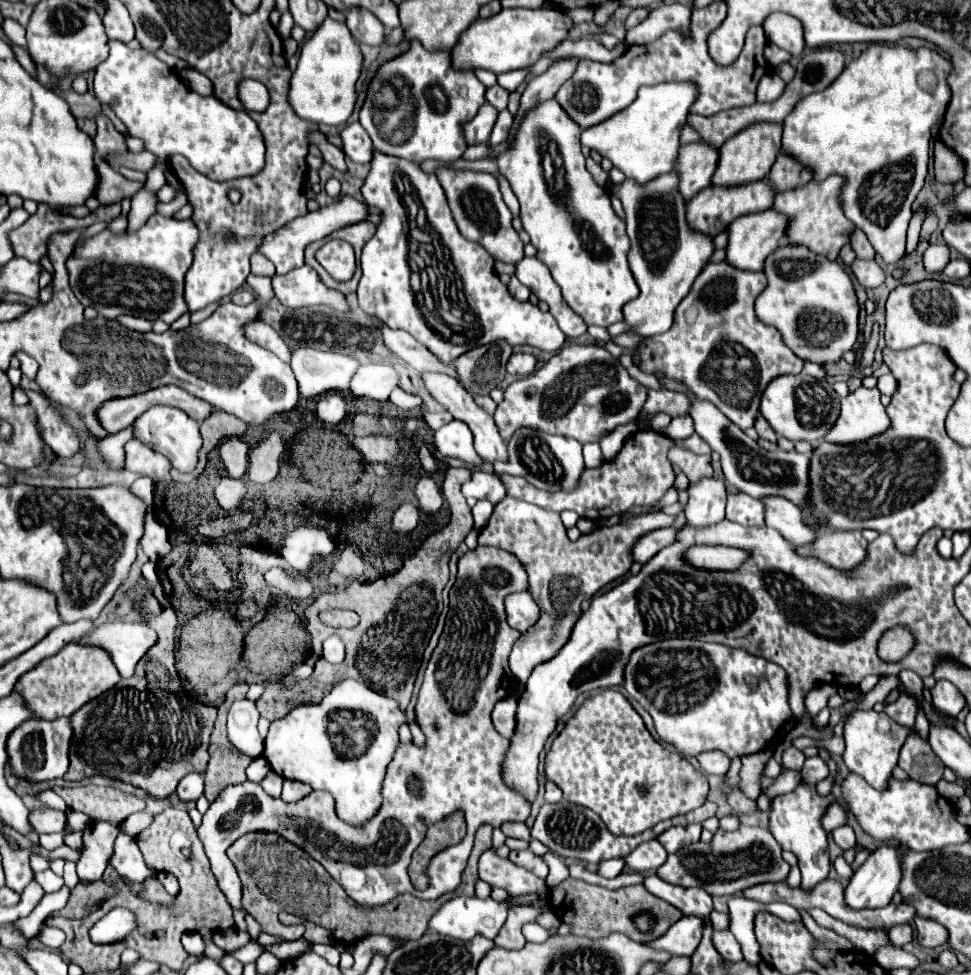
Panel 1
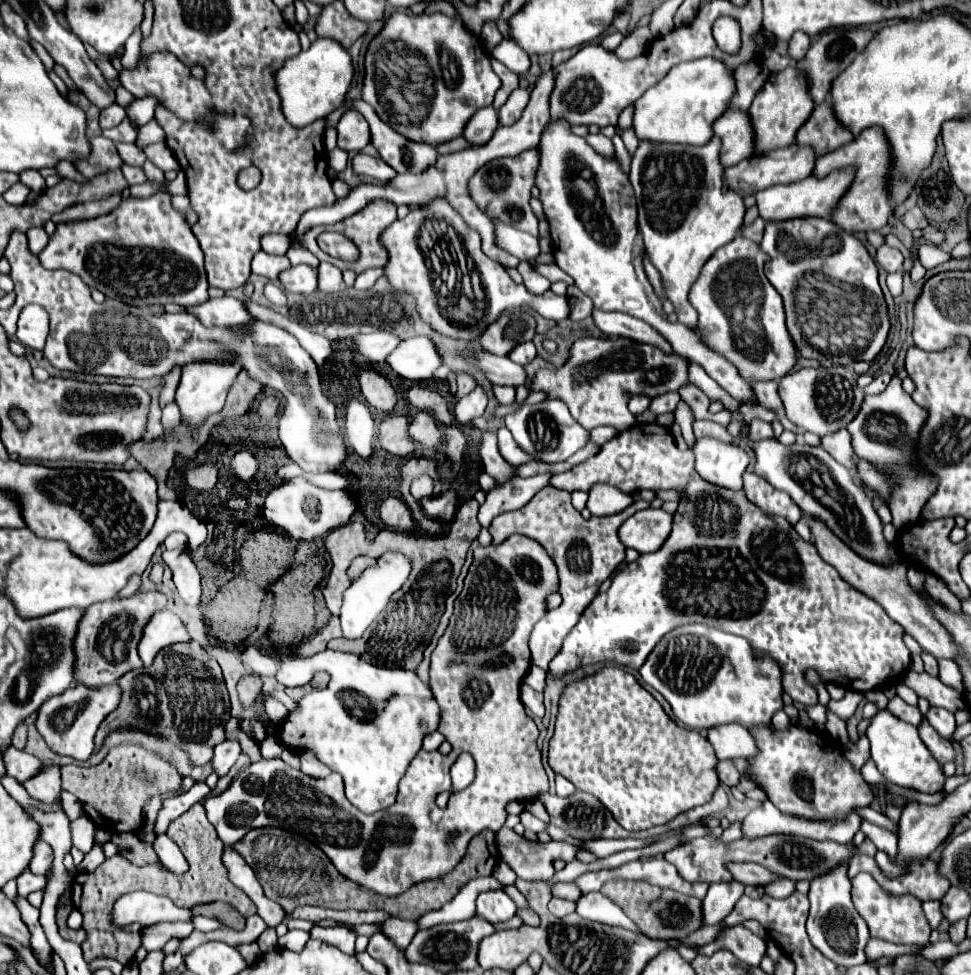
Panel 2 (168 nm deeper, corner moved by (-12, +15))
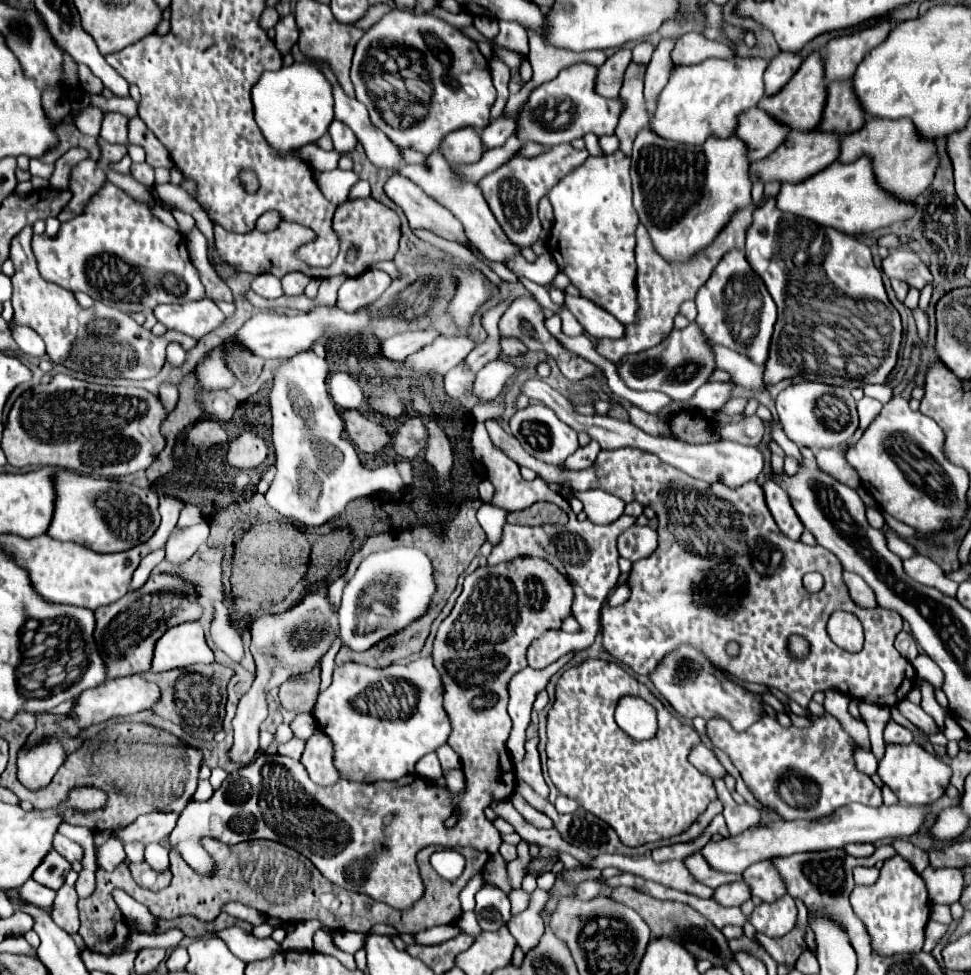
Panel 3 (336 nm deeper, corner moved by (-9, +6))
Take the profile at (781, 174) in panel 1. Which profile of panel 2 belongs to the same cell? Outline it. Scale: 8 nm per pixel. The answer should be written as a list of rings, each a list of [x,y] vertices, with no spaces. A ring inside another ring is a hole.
[[[828,102],[816,106],[796,134],[796,144],[810,146],[816,152],[816,158],[834,152],[850,140],[852,134],[844,130],[842,124],[832,116],[832,106]]]

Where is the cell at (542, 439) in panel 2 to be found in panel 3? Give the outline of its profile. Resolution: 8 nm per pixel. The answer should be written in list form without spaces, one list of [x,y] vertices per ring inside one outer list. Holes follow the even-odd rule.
[[[529,405],[525,409],[519,409],[511,417],[509,425],[511,425],[511,433],[517,437],[521,447],[529,455],[533,455],[545,463],[551,463],[551,465],[563,463],[571,453],[575,453],[579,449],[577,431],[571,429],[569,425],[565,425],[563,421],[559,421],[559,417],[545,405]]]

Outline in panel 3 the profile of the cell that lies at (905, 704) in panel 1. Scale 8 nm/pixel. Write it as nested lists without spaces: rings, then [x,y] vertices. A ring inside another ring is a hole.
[[[889,721],[885,725],[885,735],[883,737],[885,737],[885,743],[899,743],[899,745],[907,745],[907,743],[913,741],[911,731],[907,731],[905,727],[897,725],[895,721]]]

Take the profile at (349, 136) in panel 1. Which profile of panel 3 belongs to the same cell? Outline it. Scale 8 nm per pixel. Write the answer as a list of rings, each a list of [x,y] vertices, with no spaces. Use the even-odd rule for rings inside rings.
[[[333,121],[333,123],[329,125],[329,135],[331,135],[333,145],[335,145],[335,149],[337,149],[339,153],[349,153],[349,151],[353,151],[355,145],[357,145],[357,137],[355,137],[353,131],[351,131],[345,123],[341,123],[341,121]]]

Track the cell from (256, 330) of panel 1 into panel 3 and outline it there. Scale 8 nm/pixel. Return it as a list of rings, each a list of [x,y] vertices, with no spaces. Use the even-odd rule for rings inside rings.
[[[201,299],[185,305],[157,305],[153,313],[157,321],[167,329],[191,335],[195,339],[207,335],[225,321],[225,315],[211,299]]]

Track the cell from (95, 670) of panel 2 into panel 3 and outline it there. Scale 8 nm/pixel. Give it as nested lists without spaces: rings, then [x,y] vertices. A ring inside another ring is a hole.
[[[153,573],[143,587],[129,591],[125,597],[107,607],[97,609],[95,641],[101,649],[101,657],[105,657],[105,665],[109,667],[109,679],[149,671],[157,639],[167,629],[187,621],[197,621],[203,615],[197,597],[195,585],[187,583],[183,577]]]

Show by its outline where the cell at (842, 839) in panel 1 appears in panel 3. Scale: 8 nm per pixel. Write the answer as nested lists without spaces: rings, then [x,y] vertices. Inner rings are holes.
[[[897,855],[893,859],[887,859],[875,885],[857,885],[851,893],[851,905],[857,917],[861,917],[861,921],[869,929],[873,949],[877,949],[881,955],[889,957],[897,953],[921,951],[925,925],[931,913],[931,901],[921,875],[903,857]]]

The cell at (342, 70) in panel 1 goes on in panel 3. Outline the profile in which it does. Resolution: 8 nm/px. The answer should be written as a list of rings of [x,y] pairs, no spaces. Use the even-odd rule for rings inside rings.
[[[311,61],[293,63],[279,71],[265,71],[261,81],[257,81],[251,89],[251,101],[255,123],[259,125],[263,137],[281,153],[289,153],[317,141],[327,133],[327,127],[333,121],[331,85]]]

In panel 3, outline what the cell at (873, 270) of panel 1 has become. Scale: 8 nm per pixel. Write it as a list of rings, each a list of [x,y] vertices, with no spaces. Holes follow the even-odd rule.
[[[899,249],[891,253],[887,259],[883,259],[883,271],[893,279],[903,279],[915,289],[923,289],[925,285],[933,283],[933,277],[929,273],[929,267],[919,259],[917,253]]]

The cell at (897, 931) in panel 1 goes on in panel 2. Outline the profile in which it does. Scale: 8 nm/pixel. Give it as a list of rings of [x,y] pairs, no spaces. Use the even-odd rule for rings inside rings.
[[[924,902],[922,904],[922,910],[924,910],[924,916],[930,924],[930,928],[938,928],[940,920],[942,920],[942,912],[940,912],[940,902]]]

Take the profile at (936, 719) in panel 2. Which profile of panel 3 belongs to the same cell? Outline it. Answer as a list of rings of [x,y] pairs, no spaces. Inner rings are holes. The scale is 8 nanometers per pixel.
[[[909,699],[899,701],[895,707],[899,709],[899,713],[901,713],[903,717],[907,717],[913,725],[917,725],[923,733],[939,733],[935,721],[933,721],[933,719],[931,719],[931,717],[929,717],[921,707],[919,707],[919,705],[911,703]]]

